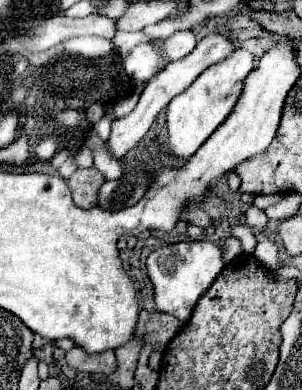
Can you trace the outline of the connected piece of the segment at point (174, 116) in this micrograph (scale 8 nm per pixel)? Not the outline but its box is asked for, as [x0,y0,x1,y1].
[166,49,254,159]

